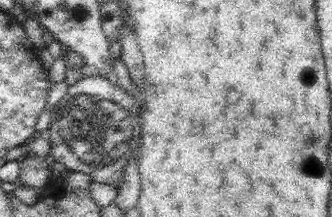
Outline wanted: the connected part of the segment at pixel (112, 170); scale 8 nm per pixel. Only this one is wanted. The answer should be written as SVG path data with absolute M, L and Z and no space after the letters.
M100 76L83 77L69 86L67 93L54 107L50 117L49 129L53 159L64 163L69 171L82 171L90 174L94 181L110 184L116 189L122 184L124 166L133 156L140 157L142 121L137 120L137 101L124 88Z

